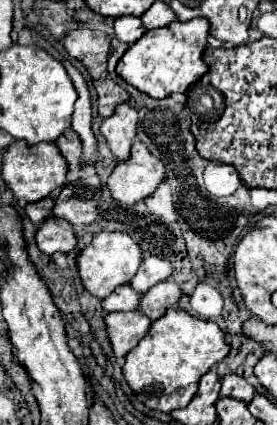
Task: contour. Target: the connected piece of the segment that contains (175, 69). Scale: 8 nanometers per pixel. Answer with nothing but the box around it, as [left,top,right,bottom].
[114,16,210,98]

